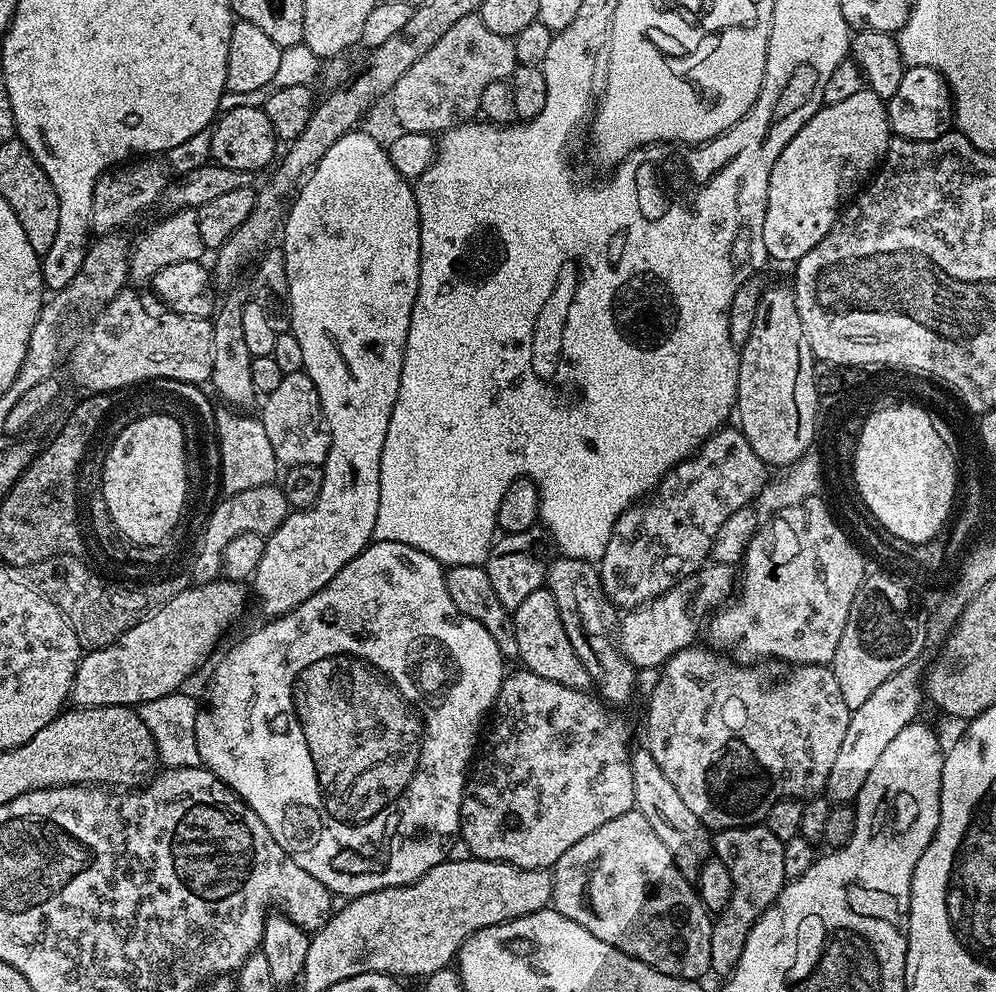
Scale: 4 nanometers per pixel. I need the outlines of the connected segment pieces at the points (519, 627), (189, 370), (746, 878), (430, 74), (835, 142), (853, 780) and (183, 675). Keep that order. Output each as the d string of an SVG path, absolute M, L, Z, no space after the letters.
M547 587L534 590L534 594L529 594L522 601L522 606L518 606L516 611L512 613L512 625L514 626L514 638L516 639L516 656L518 660L524 663L521 665L527 671L538 674L542 678L550 678L562 686L585 690L592 688L590 674L586 674L586 666L582 666L578 654L574 654L574 646L570 646L570 638L566 638L566 630L562 630L562 618L558 614L554 594L550 594Z
M126 286L102 309L102 315L92 326L84 337L81 335L73 343L66 357L66 368L68 364L68 372L72 375L73 382L78 387L85 388L85 393L115 394L126 388L143 385L149 380L177 380L203 385L212 379L214 330L211 319L203 320L178 314L167 308L151 291L140 293L135 292L132 286Z
M767 823L751 824L745 828L722 828L715 833L712 851L715 859L726 862L734 890L730 894L730 906L726 906L726 910L722 910L712 922L710 962L713 973L727 974L736 969L754 922L758 922L760 915L784 888L786 865L782 862L783 849L784 841L770 834Z
M479 14L461 18L434 42L434 46L430 46L430 50L426 50L426 54L422 54L422 58L418 58L418 62L414 62L414 66L410 66L410 70L406 70L406 74L402 74L402 78L398 78L390 93L392 112L405 132L443 134L457 124L471 121L480 111L482 90L486 90L490 82L508 80L516 66L515 46L509 37L494 34Z
M865 90L850 94L850 98L843 102L824 104L818 109L814 118L810 118L794 138L790 138L786 150L778 154L778 162L774 162L770 170L766 218L762 222L762 242L766 242L769 261L781 260L788 266L795 265L797 260L810 254L826 234L830 234L836 217L877 171L888 152L888 141L892 135L893 130L888 125L888 105L873 92Z
M909 666L898 670L898 674L886 678L886 682L882 682L882 686L878 686L878 690L874 690L874 694L870 694L870 698L866 698L866 702L862 702L862 706L852 709L850 726L846 726L846 738L842 738L842 746L838 746L837 757L834 758L830 776L827 779L824 792L829 801L836 804L852 804L856 801L862 786L866 786L866 778L870 778L870 770L874 770L874 765L878 762L882 750L886 750L886 746L890 746L890 741L907 724L913 723L919 717L916 715L919 714L920 707L926 704L926 688L922 683L921 669L920 672L918 669L919 667Z
M227 578L207 581L205 585L185 590L171 598L170 602L157 608L151 616L144 617L133 628L122 632L117 640L105 643L105 648L100 648L97 652L85 651L76 665L71 703L78 708L119 704L139 706L154 698L181 691L185 687L184 683L207 662L208 655L215 650L216 643L224 636L224 631L243 614L248 596L250 600L249 589L244 587L241 581Z

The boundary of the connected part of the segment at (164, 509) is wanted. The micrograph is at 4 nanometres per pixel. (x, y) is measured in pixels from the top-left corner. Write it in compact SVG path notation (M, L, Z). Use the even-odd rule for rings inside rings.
M137 416L134 422L130 422L130 426L126 426L126 430L122 430L122 434L118 434L118 438L110 446L108 456L104 459L104 479L103 479L103 492L105 498L105 504L108 507L108 514L111 523L114 525L115 531L120 531L125 536L129 545L154 545L161 541L161 536L170 534L177 529L177 526L171 521L175 520L177 524L181 523L181 520L176 517L178 506L182 501L188 502L184 497L184 477L187 476L187 462L184 454L184 431L182 426L173 418L173 416Z

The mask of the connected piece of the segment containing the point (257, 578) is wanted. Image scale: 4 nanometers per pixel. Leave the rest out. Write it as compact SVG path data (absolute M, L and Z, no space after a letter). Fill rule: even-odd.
M353 130L338 138L326 154L316 163L315 168L308 173L303 184L300 185L289 209L288 215L282 221L282 247L286 258L286 278L288 279L288 294L286 308L290 313L290 330L302 349L303 371L314 382L318 390L320 405L324 411L324 423L328 425L328 433L332 441L328 456L322 465L324 477L322 490L318 498L309 508L289 511L288 517L274 530L272 535L264 541L262 562L258 562L256 575L251 577L250 584L254 589L254 596L260 599L260 608L265 612L265 617L275 618L285 616L292 612L306 598L310 598L322 586L346 566L359 554L363 548L368 547L374 534L374 518L378 518L378 498L380 497L380 463L382 462L382 446L386 442L386 430L390 426L390 414L394 410L394 402L398 398L398 386L402 382L402 362L406 350L406 338L410 330L410 318L414 310L414 302L418 294L418 278L420 277L420 215L413 185L405 180L402 174L392 164L388 157L387 147L379 144L368 132Z

